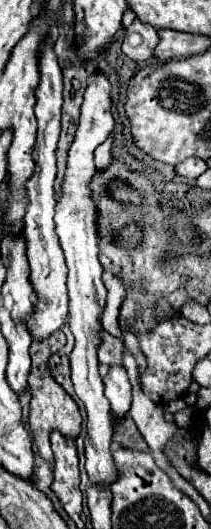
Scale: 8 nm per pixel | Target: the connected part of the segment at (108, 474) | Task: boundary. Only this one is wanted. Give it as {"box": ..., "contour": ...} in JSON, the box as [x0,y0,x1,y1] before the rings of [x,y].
{"box":[55,73,119,487],"contour":[[[93,73],[91,83],[85,91],[85,101],[81,107],[81,119],[77,127],[75,141],[69,149],[67,159],[67,171],[61,183],[61,197],[57,199],[57,213],[55,213],[55,227],[59,235],[61,249],[65,251],[65,261],[69,267],[67,275],[67,289],[69,289],[69,327],[75,335],[75,349],[71,351],[71,381],[75,387],[77,397],[85,403],[87,409],[87,437],[85,437],[85,471],[91,479],[91,483],[97,483],[97,487],[109,487],[113,485],[119,475],[113,465],[111,457],[111,443],[113,443],[113,423],[111,423],[111,407],[107,397],[103,395],[103,381],[97,371],[97,343],[99,333],[103,331],[99,323],[99,315],[105,305],[105,285],[101,281],[103,267],[97,259],[97,219],[99,209],[93,201],[93,191],[89,189],[89,181],[93,177],[95,163],[93,163],[93,151],[109,137],[113,131],[113,117],[111,117],[111,85],[105,75]]]}

